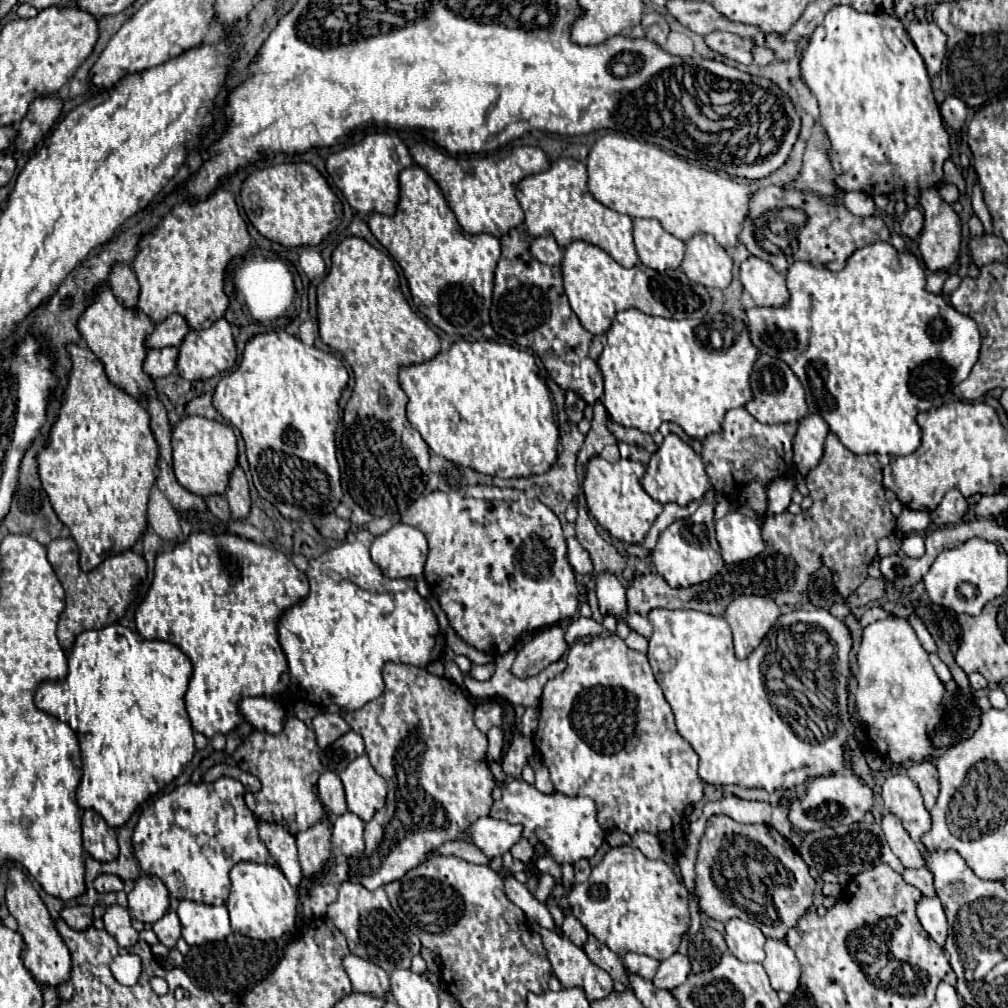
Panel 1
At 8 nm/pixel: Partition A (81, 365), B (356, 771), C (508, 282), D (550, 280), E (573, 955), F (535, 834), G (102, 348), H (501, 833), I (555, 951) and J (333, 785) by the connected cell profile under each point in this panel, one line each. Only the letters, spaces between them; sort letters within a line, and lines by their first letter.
A
B
C D
E I
F
G
H
J

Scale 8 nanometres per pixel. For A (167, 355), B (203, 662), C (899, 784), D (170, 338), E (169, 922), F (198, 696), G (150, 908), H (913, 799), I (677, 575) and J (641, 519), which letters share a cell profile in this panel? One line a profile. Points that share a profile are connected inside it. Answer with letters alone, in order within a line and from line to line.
A
B F
C H
D
E
G
I
J

